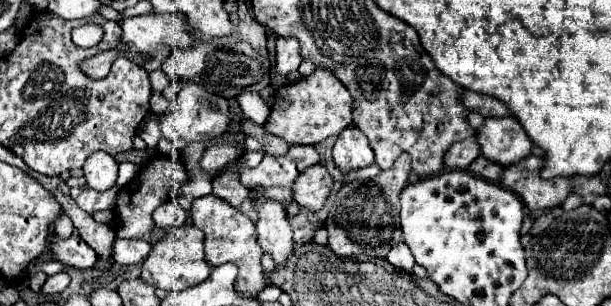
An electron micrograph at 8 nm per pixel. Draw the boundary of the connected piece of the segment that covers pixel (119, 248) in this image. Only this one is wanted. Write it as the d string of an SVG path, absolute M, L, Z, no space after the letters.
M115 238L113 242L113 262L125 266L125 264L137 264L147 258L151 252L151 244L137 238Z

